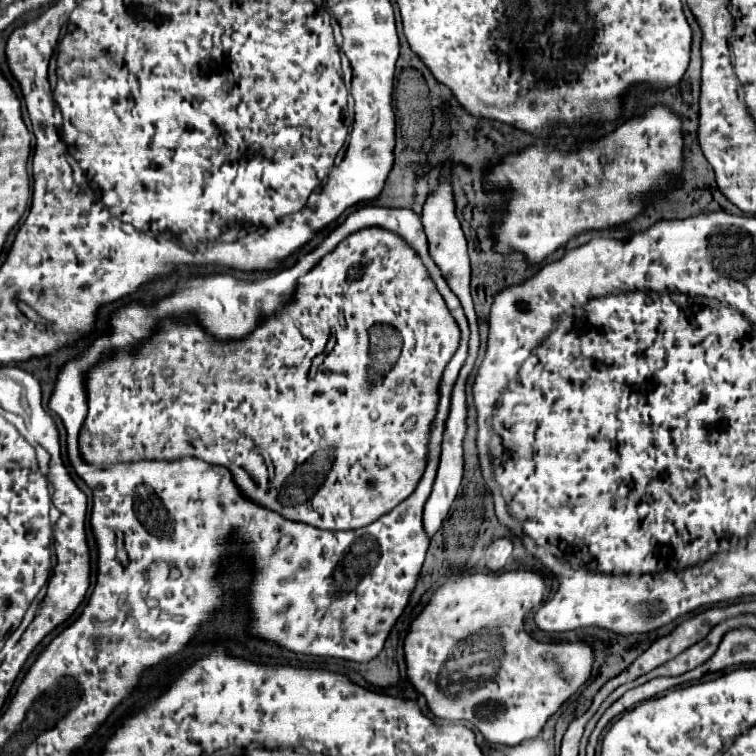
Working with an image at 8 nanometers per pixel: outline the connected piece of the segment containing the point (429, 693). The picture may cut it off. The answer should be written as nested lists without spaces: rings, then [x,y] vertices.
[[[505,572],[505,574],[465,574],[459,576],[455,580],[447,580],[429,600],[429,604],[425,606],[425,610],[411,622],[411,630],[405,638],[405,662],[407,662],[407,676],[411,680],[411,684],[415,686],[415,690],[419,694],[423,694],[427,698],[429,710],[435,718],[441,720],[449,720],[449,722],[467,722],[475,728],[479,728],[483,732],[483,736],[489,742],[499,742],[505,746],[515,746],[527,738],[535,738],[543,724],[549,720],[551,714],[557,712],[557,708],[573,694],[579,690],[579,686],[585,684],[585,680],[589,678],[591,672],[591,664],[593,664],[593,650],[589,646],[589,642],[563,642],[563,644],[545,644],[545,642],[537,642],[535,638],[531,638],[525,628],[523,628],[523,618],[525,618],[525,610],[523,606],[537,606],[541,602],[541,596],[545,592],[545,582],[539,574],[535,572]]]

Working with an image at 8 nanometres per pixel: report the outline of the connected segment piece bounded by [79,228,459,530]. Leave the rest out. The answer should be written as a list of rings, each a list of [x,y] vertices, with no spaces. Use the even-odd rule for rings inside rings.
[[[365,228],[357,234],[351,234],[347,240],[343,240],[309,274],[299,278],[295,300],[289,306],[285,306],[277,316],[269,318],[269,322],[265,322],[263,328],[249,334],[245,340],[219,344],[211,336],[207,336],[199,326],[193,326],[193,322],[189,322],[189,320],[185,320],[185,322],[167,320],[167,322],[161,324],[159,332],[155,336],[151,336],[149,342],[139,344],[139,348],[135,352],[117,354],[117,356],[105,360],[105,362],[101,362],[99,366],[95,366],[87,374],[89,414],[87,414],[87,420],[81,428],[79,450],[81,450],[81,456],[87,462],[97,464],[97,466],[107,466],[107,464],[113,464],[113,462],[129,462],[129,460],[139,460],[139,458],[169,458],[171,460],[171,458],[179,458],[179,456],[197,456],[205,462],[209,462],[209,464],[219,464],[219,466],[229,468],[233,478],[235,478],[235,484],[241,488],[241,492],[245,496],[249,496],[255,502],[279,512],[285,518],[299,520],[299,522],[311,524],[315,528],[327,528],[327,530],[361,528],[361,526],[367,526],[373,520],[381,518],[383,514],[391,512],[399,502],[403,502],[415,490],[415,486],[417,486],[417,482],[419,482],[423,470],[425,470],[425,462],[427,462],[429,424],[431,424],[431,420],[435,416],[435,410],[437,410],[437,386],[439,386],[443,368],[449,362],[449,358],[455,354],[457,346],[459,346],[459,328],[457,328],[455,320],[451,318],[441,294],[437,292],[433,280],[429,278],[429,272],[425,270],[425,266],[421,264],[417,254],[399,236],[395,236],[391,232],[381,230],[381,228]],[[333,334],[335,334],[335,346],[329,354],[325,354],[327,342],[331,340]],[[369,336],[385,336],[385,338],[387,336],[397,336],[397,338],[403,340],[401,348],[397,348],[395,366],[377,382],[373,382],[371,376],[367,374]],[[319,354],[325,354],[325,360],[319,364],[317,374],[311,378],[309,372],[311,372],[313,360]],[[321,450],[329,450],[329,452],[335,454],[335,476],[317,478],[319,480],[319,482],[315,482],[317,488],[299,504],[299,490],[303,492],[307,488],[307,484],[313,484],[313,480],[311,480],[311,476],[305,478],[305,472],[299,474],[299,480],[297,478],[293,480],[293,474],[313,454],[317,454]]]

